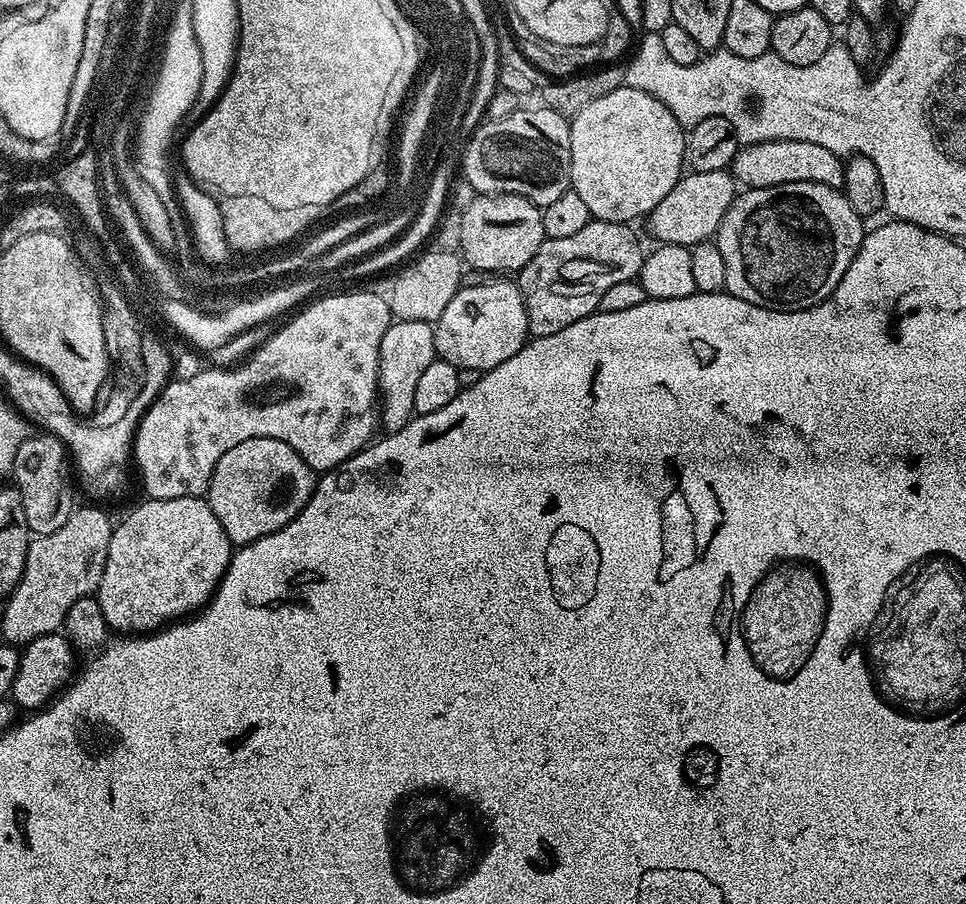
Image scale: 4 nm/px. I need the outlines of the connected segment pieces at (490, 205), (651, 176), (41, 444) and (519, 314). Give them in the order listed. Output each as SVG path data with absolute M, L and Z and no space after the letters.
M502 194L501 196L477 195L476 199L459 213L460 215L460 248L459 255L463 263L480 272L492 272L488 274L516 274L520 269L534 258L536 251L544 245L546 239L542 226L542 211L535 204L531 204L526 198L514 194Z
M627 86L610 90L610 94L590 102L586 110L571 117L570 123L570 188L585 200L593 218L609 220L615 224L636 222L632 220L639 216L640 219L647 217L654 210L654 206L658 206L658 202L662 202L662 198L666 198L666 194L670 194L670 190L674 190L674 186L680 181L686 164L686 132L659 95Z
M29 434L26 442L18 446L10 476L11 479L16 479L13 480L14 487L22 494L22 510L26 510L28 529L37 536L45 536L54 534L54 530L62 530L74 510L74 468L70 463L67 444L56 436L39 435Z
M492 278L489 284L472 284L461 287L460 291L450 298L450 306L442 310L442 314L436 319L434 325L434 346L436 355L441 360L450 362L456 368L469 368L478 370L482 374L488 372L494 366L514 358L518 350L522 350L530 339L528 331L528 315L524 299L520 293L519 283L508 278Z

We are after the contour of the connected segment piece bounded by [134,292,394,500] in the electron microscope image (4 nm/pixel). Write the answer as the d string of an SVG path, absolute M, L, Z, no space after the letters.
M344 292L341 296L324 296L321 300L314 301L309 308L306 307L301 307L295 313L297 316L289 324L282 326L280 324L275 332L269 335L268 339L243 362L231 367L208 366L194 378L173 379L165 384L164 389L156 397L156 401L152 403L151 408L144 413L140 420L140 427L136 430L134 441L134 464L135 467L136 464L140 467L140 480L144 483L143 495L147 499L203 497L208 491L208 483L214 474L214 466L218 466L218 458L222 458L222 454L226 454L226 450L234 450L234 446L238 446L238 442L246 442L250 438L278 438L282 442L286 442L286 446L294 449L316 474L323 474L329 472L331 468L337 468L356 452L361 452L362 449L368 447L373 439L372 431L378 428L378 385L380 383L382 334L386 334L386 330L394 322L392 312L388 309L387 299L381 293L379 296L376 292Z

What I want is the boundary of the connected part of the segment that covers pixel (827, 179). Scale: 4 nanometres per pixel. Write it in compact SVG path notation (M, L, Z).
M763 140L757 144L745 144L732 159L732 179L745 189L773 188L786 182L818 182L822 186L843 189L845 161L818 142L797 140Z

